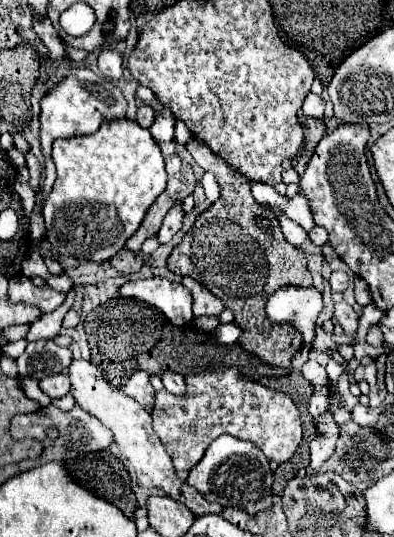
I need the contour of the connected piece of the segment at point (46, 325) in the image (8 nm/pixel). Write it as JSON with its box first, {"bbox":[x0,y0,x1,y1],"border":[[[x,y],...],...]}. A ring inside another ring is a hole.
{"bbox":[27,289,75,341],"border":[[[71,289],[67,293],[67,303],[63,303],[63,307],[57,307],[53,313],[45,313],[39,321],[35,321],[27,333],[27,341],[39,341],[39,339],[53,339],[55,335],[59,335],[61,323],[65,313],[71,309],[75,301],[75,291]]]}

